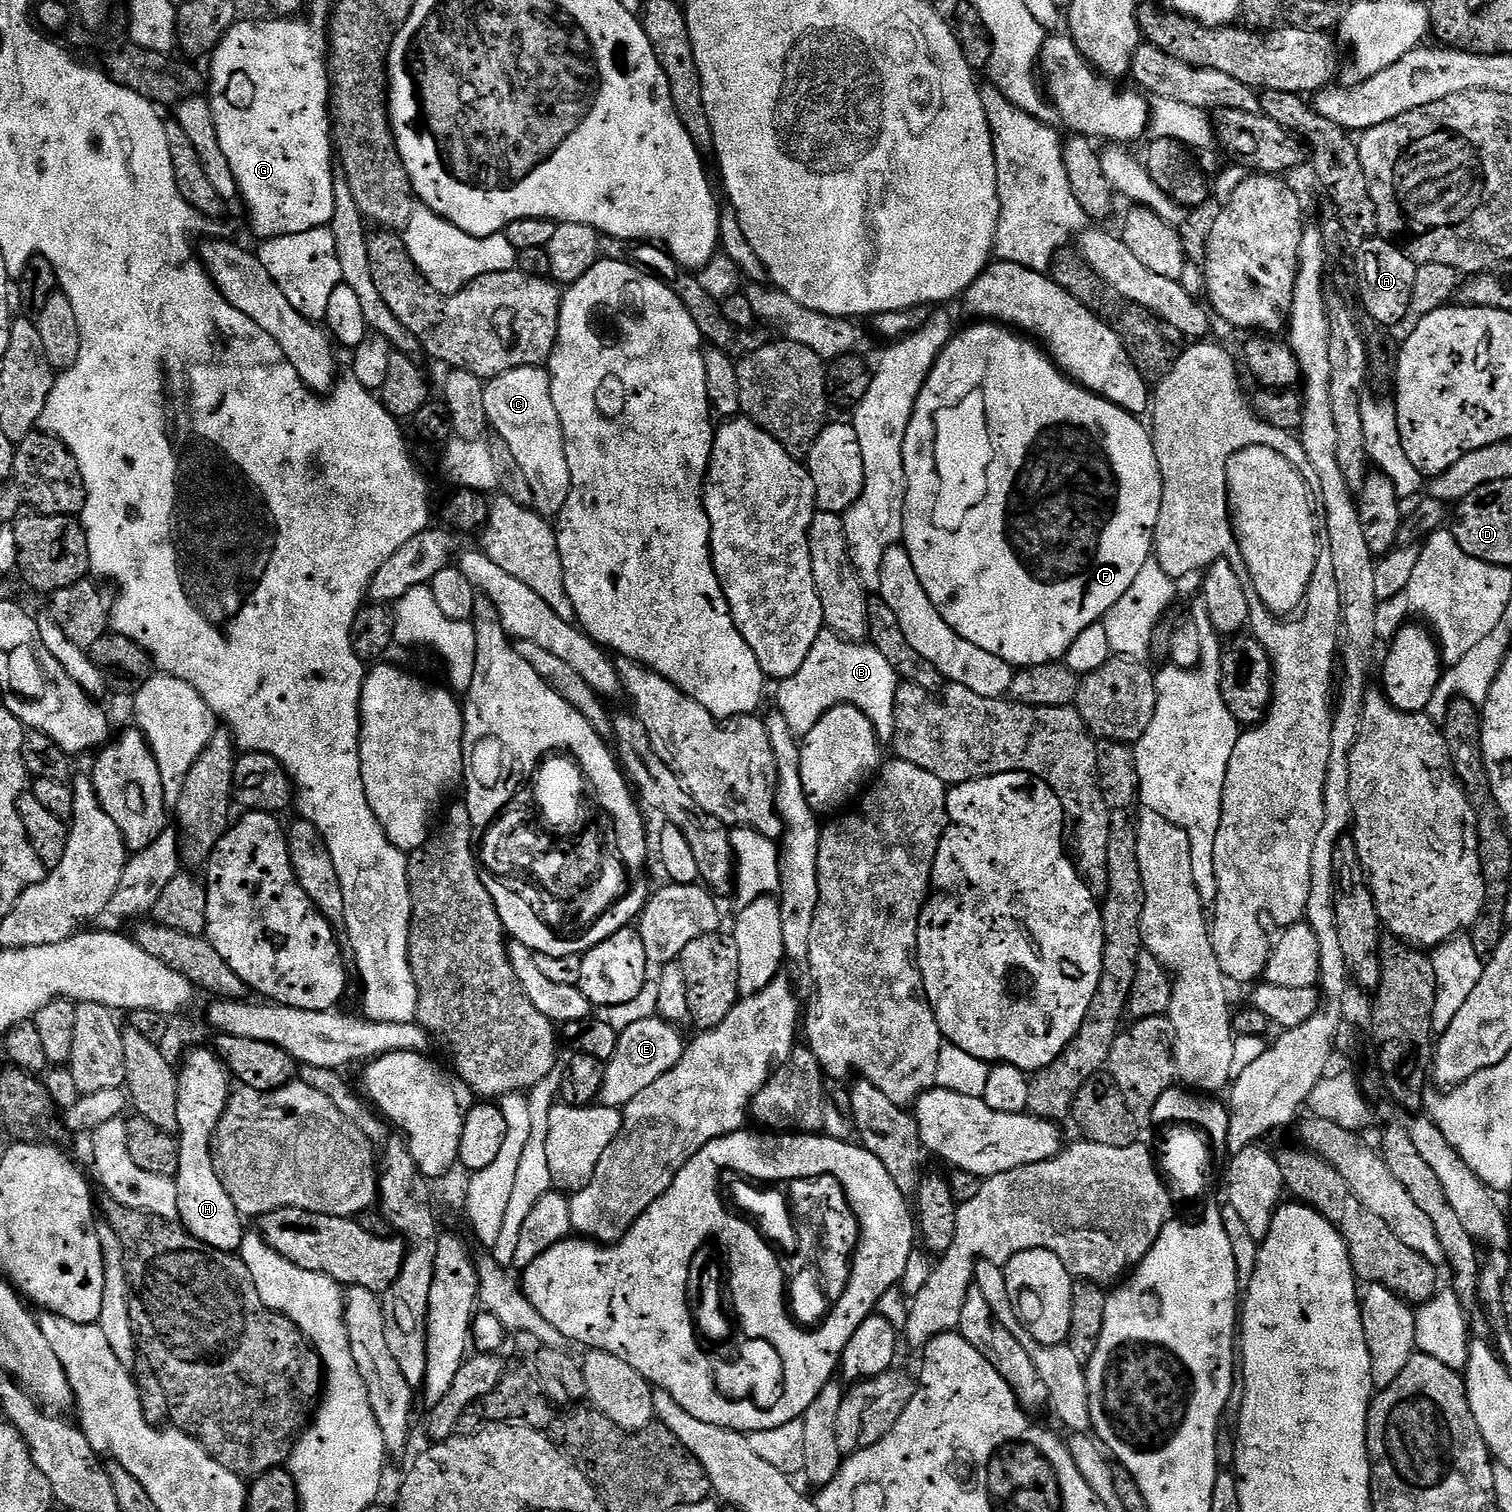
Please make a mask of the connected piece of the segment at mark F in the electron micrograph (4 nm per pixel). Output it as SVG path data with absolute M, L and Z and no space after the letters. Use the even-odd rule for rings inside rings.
M976 322L973 325L973 328L968 328L965 332L957 331L934 362L918 394L910 426L906 426L906 498L902 547L910 554L910 562L914 562L918 582L922 582L922 590L930 594L930 602L934 602L938 614L942 614L942 618L946 618L951 628L962 634L966 642L974 642L978 650L998 654L1002 662L1012 665L1016 670L1039 664L1054 664L1065 659L1071 644L1087 627L1103 621L1110 606L1114 606L1114 602L1118 602L1118 598L1122 598L1122 594L1130 590L1134 578L1138 578L1138 573L1142 571L1142 566L1153 559L1158 510L1162 510L1162 474L1158 458L1154 454L1152 433L1143 419L1131 416L1126 410L1114 406L1101 396L1085 392L1053 364L1052 357L1039 343L1017 334L1003 324ZM1060 443L1068 444L1061 456ZM1091 452L1105 452L1108 455L1108 464L1112 467L1113 478L1116 479L1116 509L1105 522L1096 548L1092 548L1090 541L1084 540L1083 532L1084 492L1092 488L1092 480L1088 477L1092 472Z

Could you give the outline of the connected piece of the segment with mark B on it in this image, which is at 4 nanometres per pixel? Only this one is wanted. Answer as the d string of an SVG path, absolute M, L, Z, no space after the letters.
M825 630L818 634L818 638L814 638L814 646L810 646L810 654L806 654L806 662L802 662L802 670L798 670L798 674L790 678L779 681L777 688L780 689L776 692L775 707L786 718L792 733L798 738L803 738L806 734L810 734L810 730L814 730L816 723L831 708L839 704L849 704L862 710L862 714L870 718L876 731L877 741L888 742L894 734L894 702L897 687L898 674L894 666L890 666L890 662L886 662L886 658L882 658L882 654L878 654L878 650L872 647L871 643L845 640L836 632Z

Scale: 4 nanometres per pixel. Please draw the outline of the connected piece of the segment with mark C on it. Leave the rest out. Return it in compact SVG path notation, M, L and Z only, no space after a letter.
M547 367L519 368L510 370L484 385L484 401L486 402L486 418L489 429L501 436L514 453L514 459L521 464L526 478L530 481L530 490L534 490L532 508L545 518L559 517L566 506L566 498L570 494L570 466L566 462L566 446L562 438L562 426L558 422L558 410L554 410L554 398L550 390L551 378Z

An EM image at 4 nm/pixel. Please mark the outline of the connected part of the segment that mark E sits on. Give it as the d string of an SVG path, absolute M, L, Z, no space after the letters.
M659 1018L634 1022L618 1038L618 1050L614 1050L614 1058L610 1058L604 1065L604 1085L600 1091L599 1103L606 1108L623 1109L646 1086L658 1082L666 1070L670 1070L682 1058L686 1047L686 1040L680 1037L681 1029L674 1023L668 1023Z

